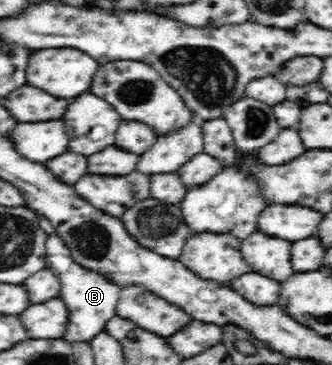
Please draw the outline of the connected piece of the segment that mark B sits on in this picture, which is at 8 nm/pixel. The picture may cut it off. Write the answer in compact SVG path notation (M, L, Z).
M55 233L49 235L45 263L46 268L51 269L61 279L59 296L65 300L65 305L72 312L72 316L69 317L68 332L62 338L70 343L79 342L79 340L90 341L101 330L106 330L107 321L117 312L122 287L113 279L109 279L109 276L75 263L71 250Z

